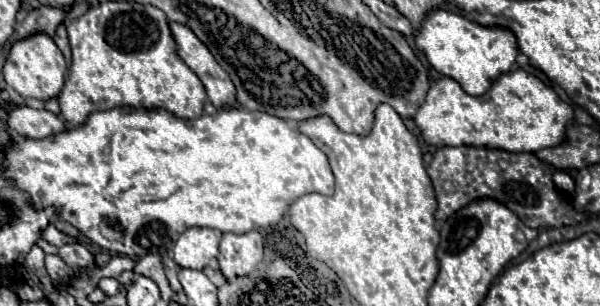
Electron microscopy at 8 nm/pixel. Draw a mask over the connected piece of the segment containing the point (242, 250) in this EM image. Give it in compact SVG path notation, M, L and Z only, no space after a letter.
M257 230L245 234L223 234L217 260L227 280L251 274L263 260L263 236Z

